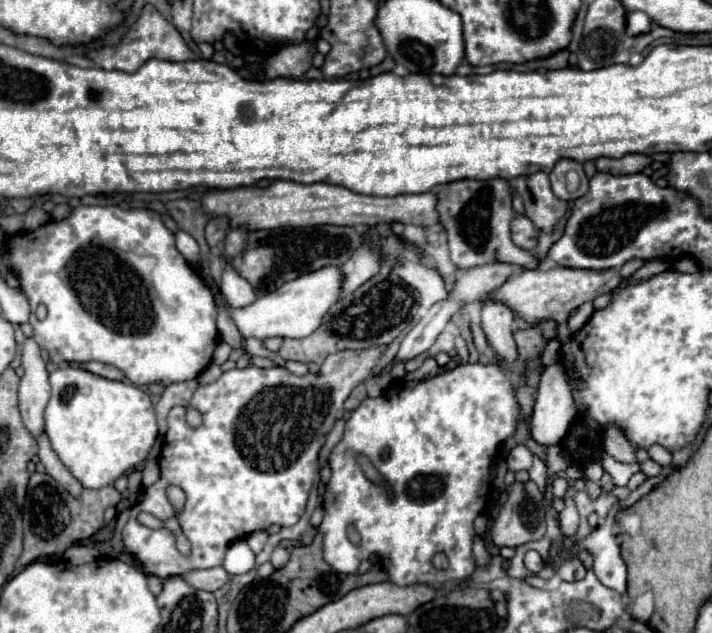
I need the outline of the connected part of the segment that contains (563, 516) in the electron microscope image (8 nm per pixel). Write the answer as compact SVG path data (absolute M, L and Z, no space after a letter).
M567 490L567 494L565 494L565 508L559 514L559 524L561 524L563 536L571 536L571 538L575 536L577 526L579 526L579 514L577 514L573 492L571 490Z

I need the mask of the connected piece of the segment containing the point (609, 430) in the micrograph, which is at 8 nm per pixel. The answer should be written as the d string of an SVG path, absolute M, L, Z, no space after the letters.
M605 426L603 434L601 434L601 446L607 454L611 454L613 458L617 458L621 462L637 462L629 440L617 426Z

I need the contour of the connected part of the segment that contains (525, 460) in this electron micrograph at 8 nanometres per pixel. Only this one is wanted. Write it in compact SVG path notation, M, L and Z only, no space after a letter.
M517 444L507 456L507 468L513 470L513 472L529 470L531 468L531 460L533 460L533 454L529 452L529 448L523 446L523 444Z

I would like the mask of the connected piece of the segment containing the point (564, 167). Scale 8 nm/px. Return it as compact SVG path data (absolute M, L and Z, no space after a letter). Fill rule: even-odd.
M559 160L549 176L551 176L553 194L561 200L577 200L577 198L585 196L589 190L589 178L583 172L583 164L575 162L575 160ZM569 172L573 172L579 178L579 182L575 182L575 180L571 182L567 178Z

